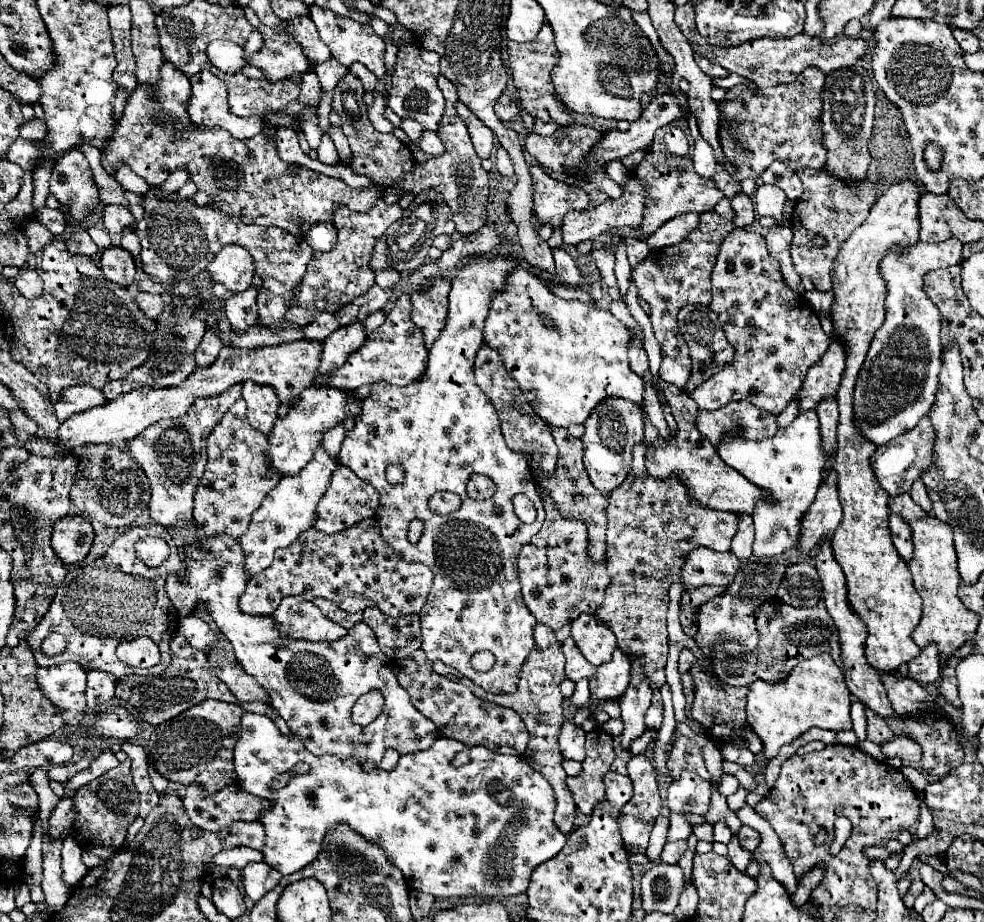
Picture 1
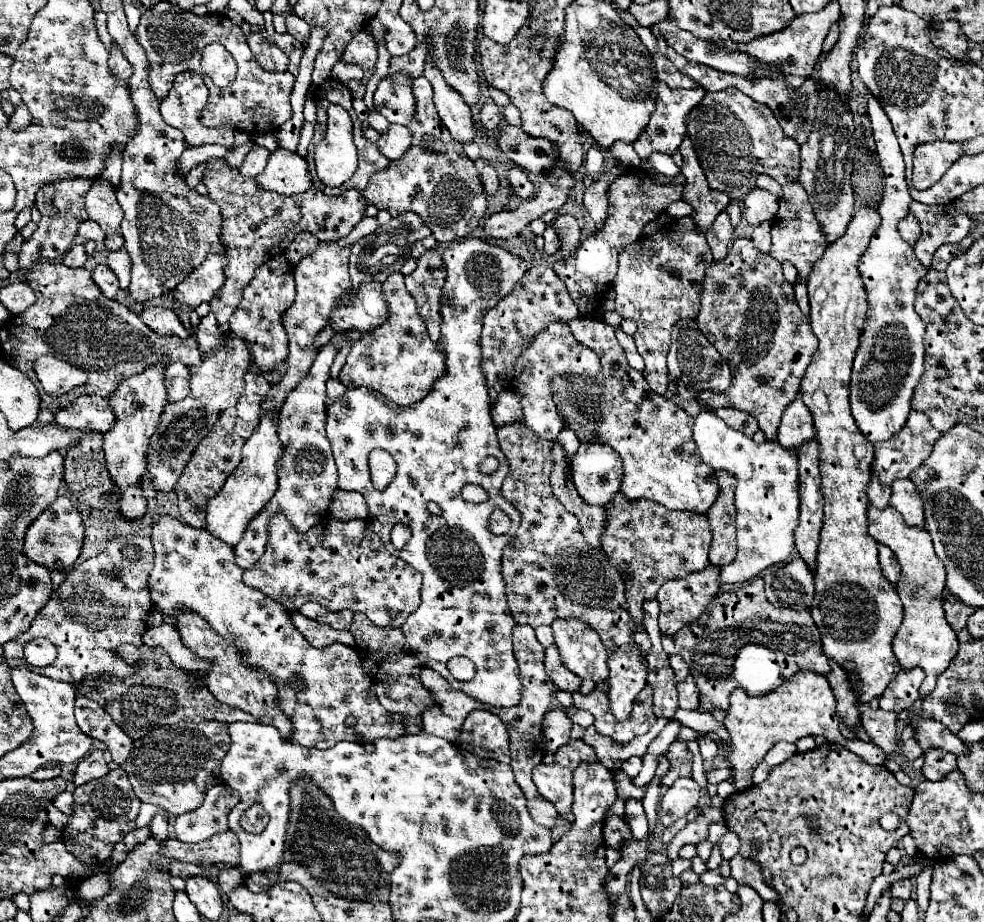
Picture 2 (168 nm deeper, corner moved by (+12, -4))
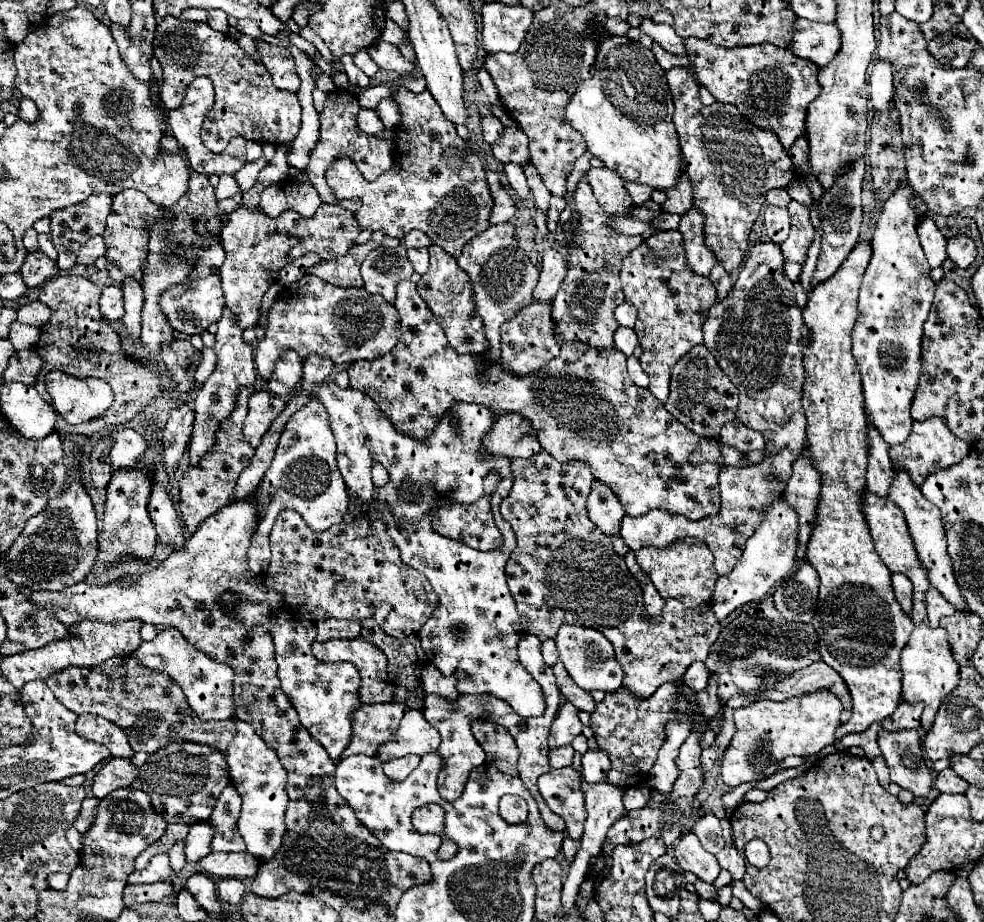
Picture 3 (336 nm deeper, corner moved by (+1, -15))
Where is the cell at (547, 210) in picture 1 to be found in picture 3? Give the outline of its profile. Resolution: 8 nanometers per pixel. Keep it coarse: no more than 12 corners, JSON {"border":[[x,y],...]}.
{"border":[[506,164],[504,174],[516,196],[526,198],[530,186],[522,166]]}

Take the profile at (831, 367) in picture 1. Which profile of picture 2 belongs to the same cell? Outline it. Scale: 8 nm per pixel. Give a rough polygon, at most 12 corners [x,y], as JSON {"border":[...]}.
{"border":[[801,393],[781,417],[777,441],[801,447],[815,437],[813,415]]}

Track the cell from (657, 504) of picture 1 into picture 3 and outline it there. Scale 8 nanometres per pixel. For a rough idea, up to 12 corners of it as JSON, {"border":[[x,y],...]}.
{"border":[[686,538],[636,552],[662,598],[710,602],[712,552]]}

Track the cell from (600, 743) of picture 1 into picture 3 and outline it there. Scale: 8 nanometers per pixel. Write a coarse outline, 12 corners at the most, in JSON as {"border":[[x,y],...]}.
{"border":[[572,766],[538,778],[552,812],[566,820],[568,836],[580,840],[586,808]]}

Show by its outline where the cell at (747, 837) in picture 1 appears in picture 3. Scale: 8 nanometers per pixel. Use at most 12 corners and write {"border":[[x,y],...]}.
{"border":[[724,846],[716,860],[732,874],[732,880],[742,880],[744,858],[736,846]]}

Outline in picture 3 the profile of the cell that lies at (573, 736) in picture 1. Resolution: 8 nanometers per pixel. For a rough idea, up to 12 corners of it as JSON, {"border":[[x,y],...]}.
{"border":[[558,708],[548,736],[550,748],[572,744],[582,734],[580,710]]}

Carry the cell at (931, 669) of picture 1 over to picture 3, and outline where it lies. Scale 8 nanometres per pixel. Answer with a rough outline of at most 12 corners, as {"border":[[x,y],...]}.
{"border":[[900,702],[882,730],[920,728],[922,704]]}

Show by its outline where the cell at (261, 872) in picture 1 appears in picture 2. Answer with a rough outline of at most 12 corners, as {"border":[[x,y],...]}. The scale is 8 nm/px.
{"border":[[237,867],[219,873],[225,893],[243,885],[243,873]]}

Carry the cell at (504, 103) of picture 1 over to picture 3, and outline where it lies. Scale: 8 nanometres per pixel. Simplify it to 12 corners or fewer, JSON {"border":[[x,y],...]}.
{"border":[[494,116],[482,118],[484,142],[492,144],[502,134],[502,122]]}

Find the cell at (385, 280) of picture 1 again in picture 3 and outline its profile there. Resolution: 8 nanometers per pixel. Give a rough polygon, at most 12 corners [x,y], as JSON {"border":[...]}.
{"border":[[306,274],[286,286],[256,342],[270,380],[288,350],[334,364],[376,360],[398,310],[364,288]]}

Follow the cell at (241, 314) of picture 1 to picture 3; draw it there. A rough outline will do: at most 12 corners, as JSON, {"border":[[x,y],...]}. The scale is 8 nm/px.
{"border":[[342,206],[304,220],[238,208],[220,240],[222,290],[240,328],[258,324],[278,272],[344,256],[360,226]]}

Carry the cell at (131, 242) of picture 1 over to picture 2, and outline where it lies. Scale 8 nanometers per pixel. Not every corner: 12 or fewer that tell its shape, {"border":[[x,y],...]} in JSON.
{"border":[[125,249],[109,253],[121,289],[129,287],[131,261]]}

